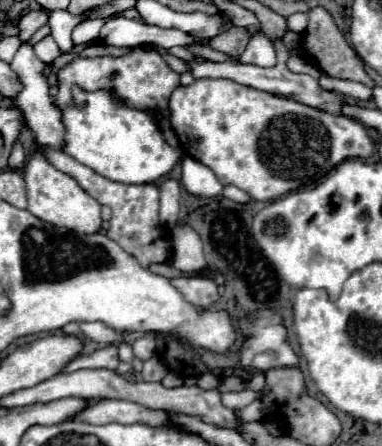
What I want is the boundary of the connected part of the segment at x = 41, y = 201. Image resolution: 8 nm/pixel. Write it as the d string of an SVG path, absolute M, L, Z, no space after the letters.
M37 141L33 149L35 151L23 171L23 177L27 183L27 199L29 199L27 209L41 221L51 223L55 227L67 227L75 233L97 233L101 229L101 205L87 191L83 191L73 177L55 169L47 161L45 151Z

